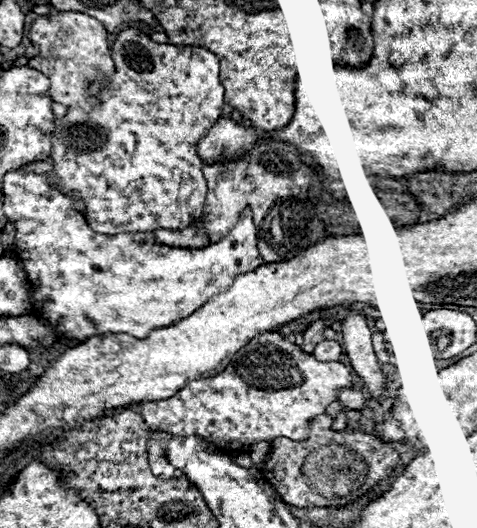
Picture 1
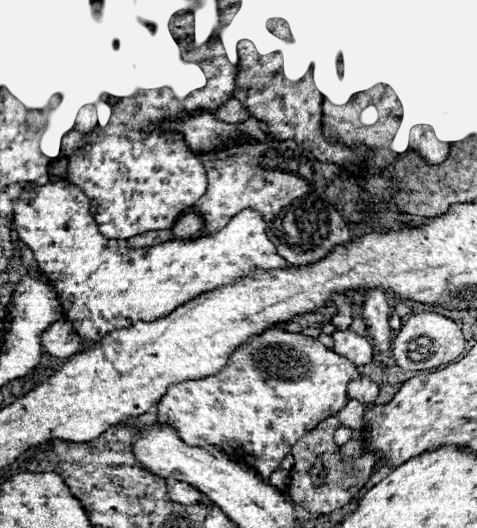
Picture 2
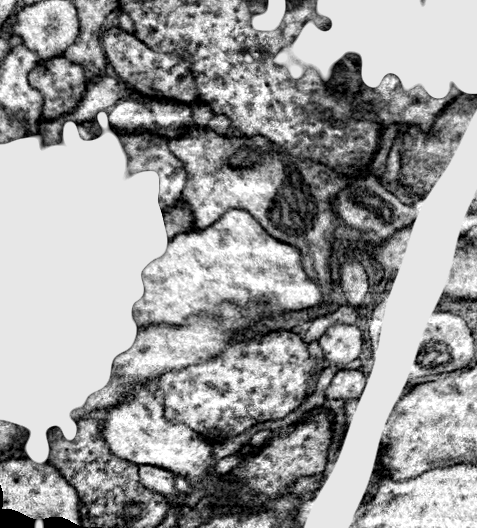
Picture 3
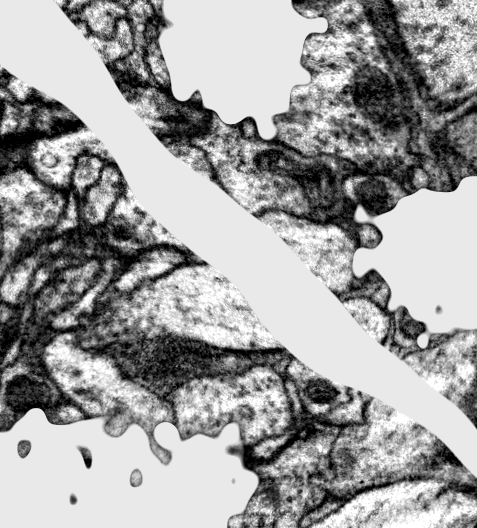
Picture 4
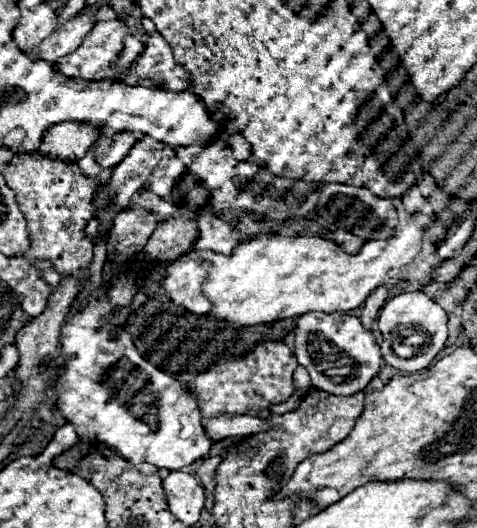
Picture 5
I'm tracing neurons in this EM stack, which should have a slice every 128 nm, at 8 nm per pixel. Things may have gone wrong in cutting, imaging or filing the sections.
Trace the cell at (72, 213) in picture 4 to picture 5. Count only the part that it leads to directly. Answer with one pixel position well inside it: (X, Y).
(89, 168)

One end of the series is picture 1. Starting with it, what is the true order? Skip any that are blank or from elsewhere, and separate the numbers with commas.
1, 2, 3, 4, 5

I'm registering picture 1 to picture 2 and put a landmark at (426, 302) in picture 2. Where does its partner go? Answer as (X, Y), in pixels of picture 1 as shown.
(443, 293)

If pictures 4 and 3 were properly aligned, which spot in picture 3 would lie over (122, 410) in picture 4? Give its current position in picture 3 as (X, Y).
(123, 383)

